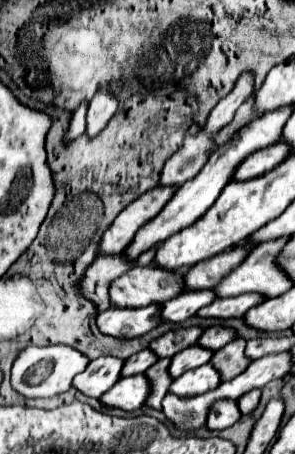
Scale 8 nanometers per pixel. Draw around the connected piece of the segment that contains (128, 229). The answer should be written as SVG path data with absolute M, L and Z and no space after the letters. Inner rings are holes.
M155 187L135 199L131 205L127 205L127 209L123 209L113 221L113 225L103 233L99 241L99 255L121 253L131 243L131 237L137 233L137 229L145 225L149 217L155 217L155 213L163 209L163 205L171 199L173 193L175 189Z

